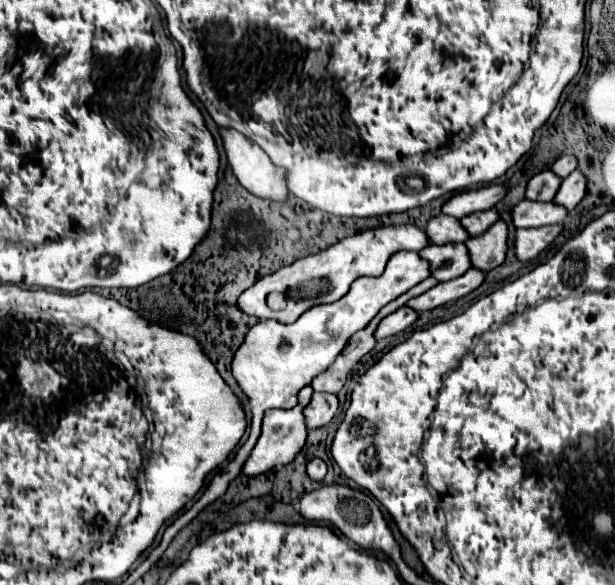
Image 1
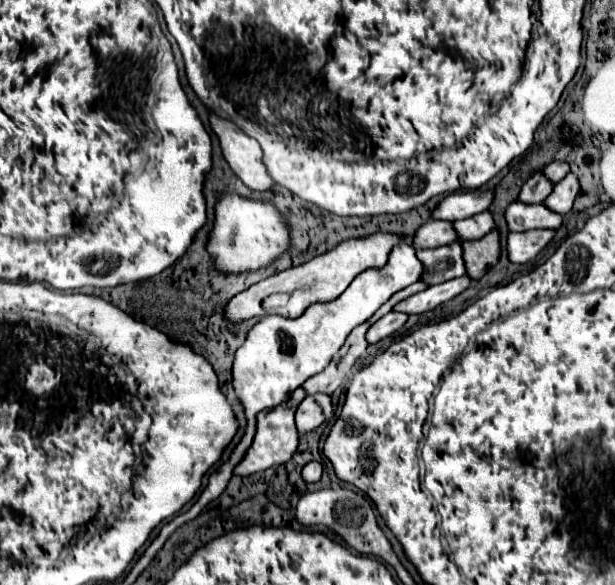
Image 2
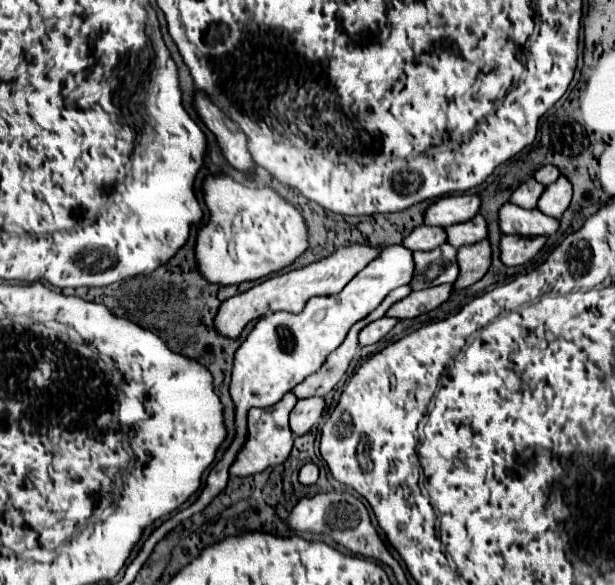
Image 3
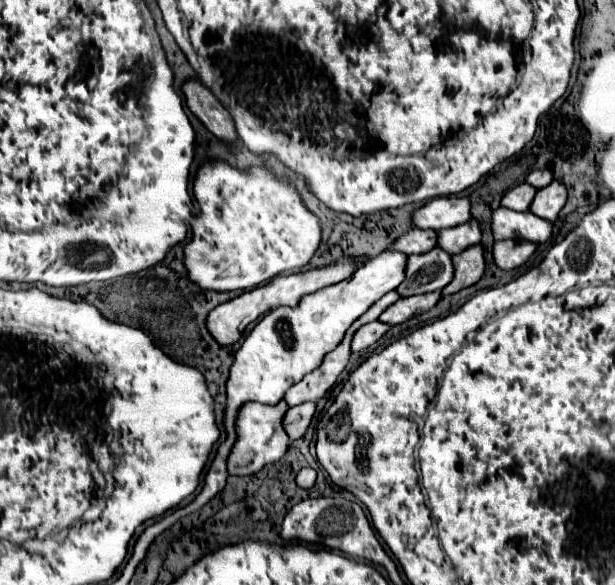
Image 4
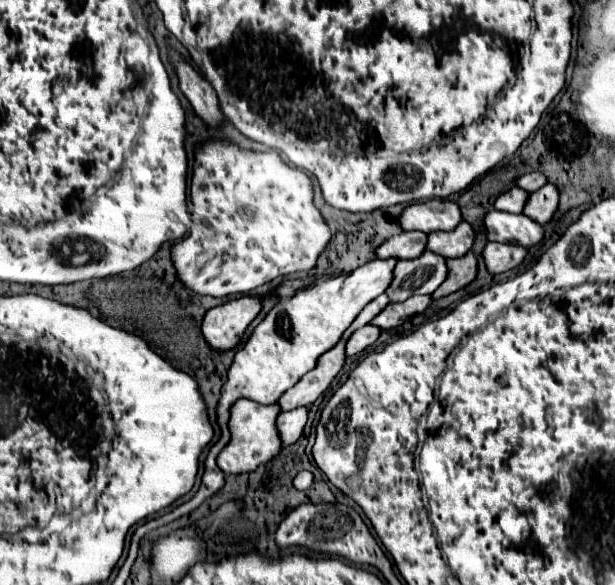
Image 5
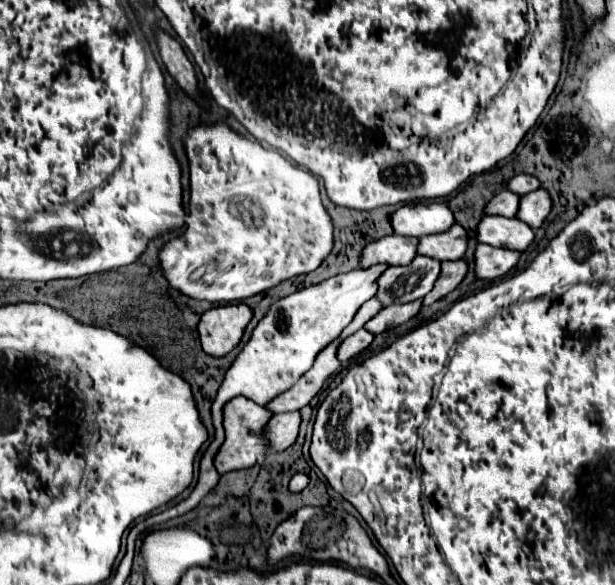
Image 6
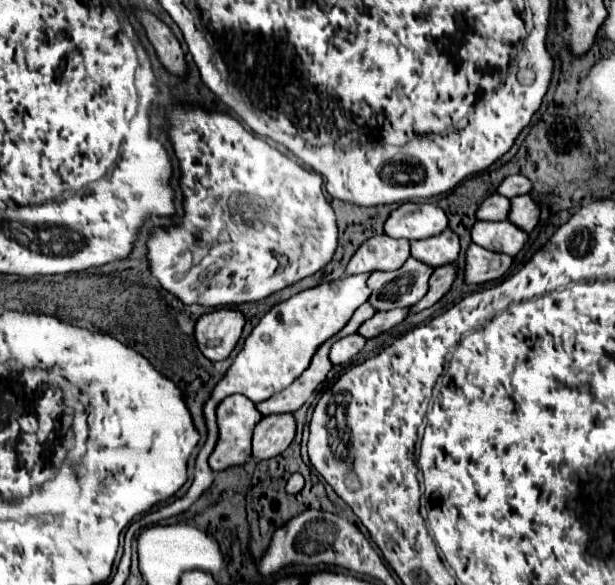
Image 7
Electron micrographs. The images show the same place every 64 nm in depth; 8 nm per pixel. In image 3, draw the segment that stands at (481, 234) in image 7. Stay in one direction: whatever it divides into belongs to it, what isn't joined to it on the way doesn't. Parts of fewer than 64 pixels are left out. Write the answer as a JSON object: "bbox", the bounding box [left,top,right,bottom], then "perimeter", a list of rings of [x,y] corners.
{"bbox":[498,204,558,236],"perimeter":[[[504,204],[498,212],[498,226],[502,234],[516,236],[552,236],[558,230],[558,220],[536,208],[524,210],[514,204]]]}

